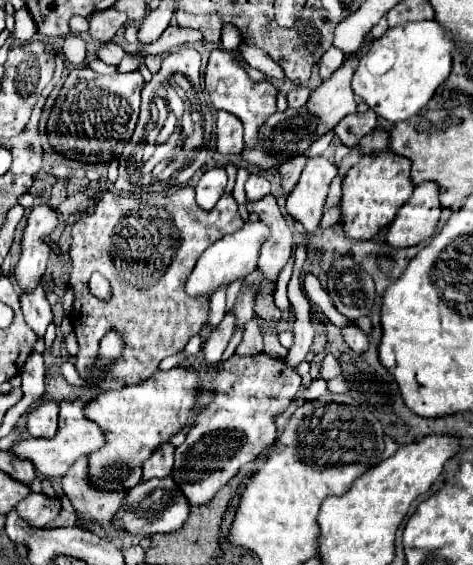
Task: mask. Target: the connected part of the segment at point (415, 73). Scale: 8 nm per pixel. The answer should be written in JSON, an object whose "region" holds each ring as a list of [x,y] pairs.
{"region":[[[435,20],[399,24],[377,38],[359,60],[351,88],[379,118],[389,122],[409,120],[409,116],[417,116],[431,100],[437,86],[447,80],[451,72],[451,50],[453,40],[449,40],[449,34]]]}

